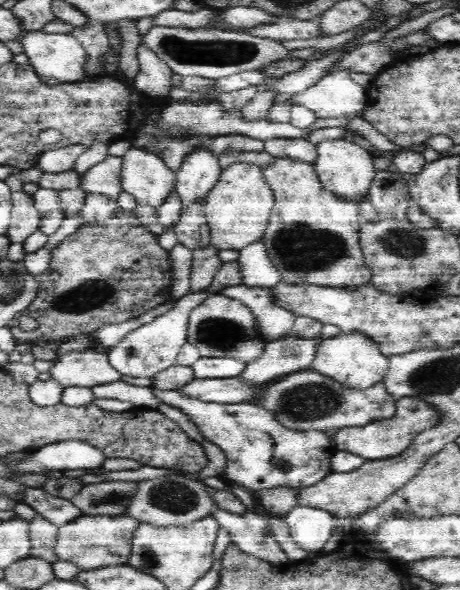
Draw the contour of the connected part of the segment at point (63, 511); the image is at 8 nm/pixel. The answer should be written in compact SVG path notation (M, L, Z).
M34 489L28 492L25 501L38 514L42 514L48 521L60 526L82 516L80 508L77 508L71 500L58 498L42 489Z

